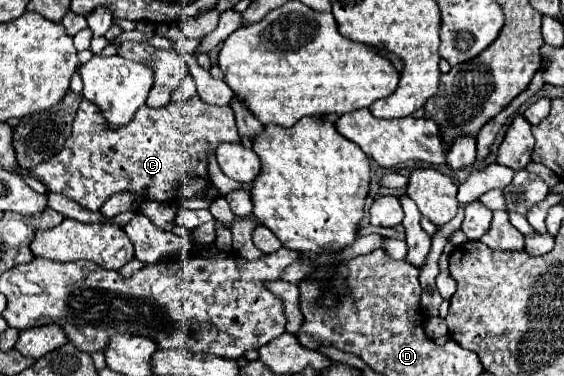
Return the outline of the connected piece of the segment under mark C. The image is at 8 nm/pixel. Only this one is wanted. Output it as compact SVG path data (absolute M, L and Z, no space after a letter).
M198 95L184 103L170 103L168 107L160 109L148 109L146 105L138 109L136 119L132 119L124 129L104 129L104 119L100 117L100 111L90 103L82 101L76 113L76 119L72 123L72 135L66 139L64 149L54 155L52 159L40 163L34 171L34 175L48 187L52 193L62 193L68 199L78 201L82 207L90 211L98 211L106 199L110 199L114 193L120 191L134 191L140 195L146 195L150 201L168 203L172 199L190 199L202 191L206 191L212 181L208 173L208 155L214 153L216 145L224 141L240 141L234 111L226 107L214 107L204 101L200 101Z

